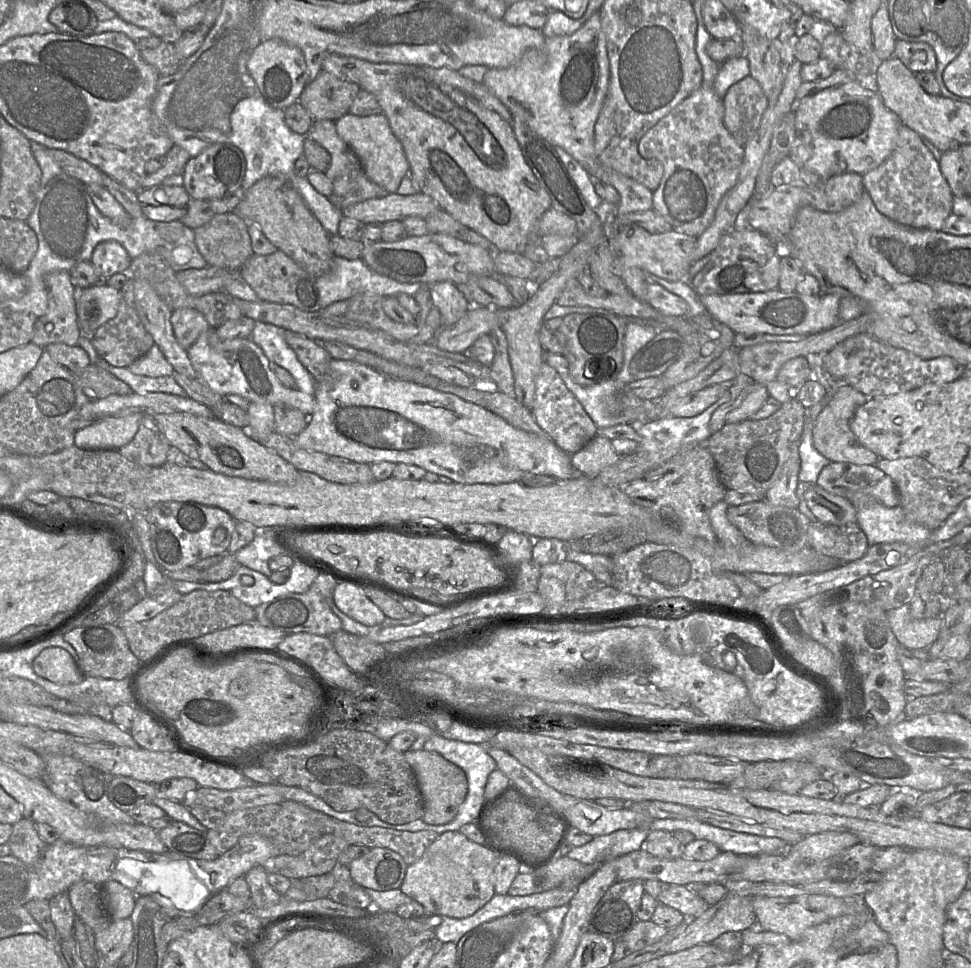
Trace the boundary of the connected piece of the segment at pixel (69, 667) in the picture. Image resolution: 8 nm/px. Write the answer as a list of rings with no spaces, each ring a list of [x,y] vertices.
[[[52,647],[43,650],[33,662],[34,672],[57,684],[78,684],[85,677],[69,652]]]

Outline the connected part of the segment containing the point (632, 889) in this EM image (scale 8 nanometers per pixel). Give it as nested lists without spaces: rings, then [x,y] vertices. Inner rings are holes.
[[[643,880],[616,881],[594,908],[589,930],[621,941],[639,921],[637,911],[644,893]]]

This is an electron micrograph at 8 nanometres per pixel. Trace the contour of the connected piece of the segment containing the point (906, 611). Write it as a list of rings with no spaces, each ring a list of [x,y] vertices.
[[[910,604],[887,613],[890,627],[900,645],[911,651],[923,651],[937,639],[944,621],[942,616],[913,619]]]

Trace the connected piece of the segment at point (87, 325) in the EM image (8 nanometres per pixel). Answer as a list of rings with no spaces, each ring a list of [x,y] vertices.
[[[104,283],[77,289],[76,312],[82,333],[91,338],[103,324],[114,318],[120,303],[120,290]]]

